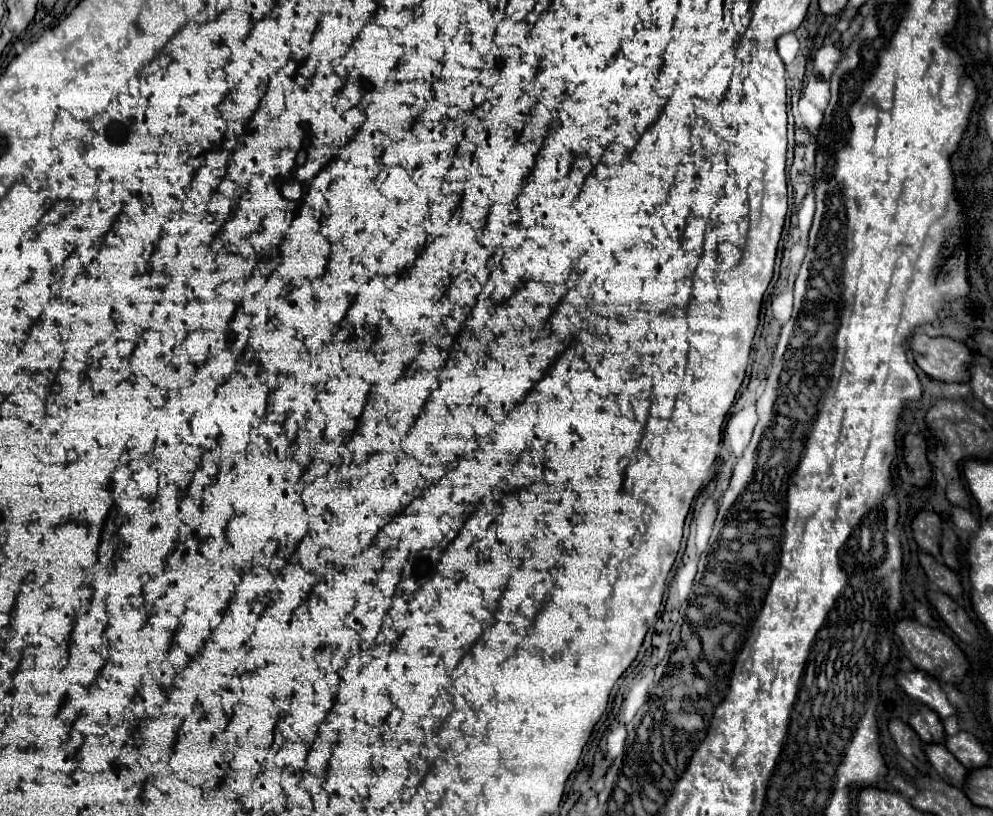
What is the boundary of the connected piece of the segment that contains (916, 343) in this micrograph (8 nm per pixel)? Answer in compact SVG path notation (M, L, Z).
M914 333L910 337L910 349L916 365L932 379L946 383L968 381L966 361L972 361L972 351L950 337L928 337Z

